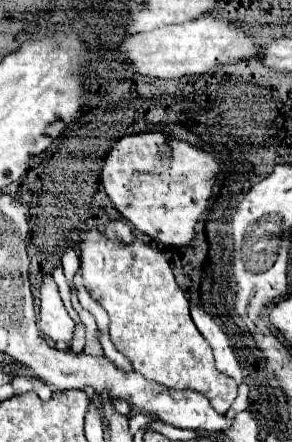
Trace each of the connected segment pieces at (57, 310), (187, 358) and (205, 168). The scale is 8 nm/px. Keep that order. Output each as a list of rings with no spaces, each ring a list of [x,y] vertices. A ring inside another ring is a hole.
[[[42,274],[42,286],[40,286],[40,330],[54,342],[64,342],[68,348],[72,348],[74,338],[74,320],[66,312],[58,286],[50,274]]]
[[[90,228],[86,232],[80,232],[80,252],[82,252],[82,278],[88,294],[108,312],[110,316],[110,336],[114,348],[124,354],[136,372],[142,376],[172,388],[172,390],[196,390],[204,394],[212,408],[220,414],[226,414],[232,406],[238,386],[232,378],[220,374],[214,366],[214,356],[210,350],[210,344],[204,340],[204,336],[198,332],[190,318],[190,304],[184,296],[184,292],[178,288],[174,280],[174,272],[166,260],[166,256],[152,248],[144,238],[134,238],[132,244],[120,244],[114,240],[106,240],[98,228]]]
[[[162,132],[148,134],[132,134],[124,136],[114,144],[102,168],[102,184],[112,200],[114,208],[142,234],[164,242],[168,246],[188,246],[194,238],[194,226],[198,218],[208,210],[208,200],[212,196],[212,186],[218,174],[218,164],[212,154],[202,152],[188,142],[178,142],[174,138],[166,138]]]

